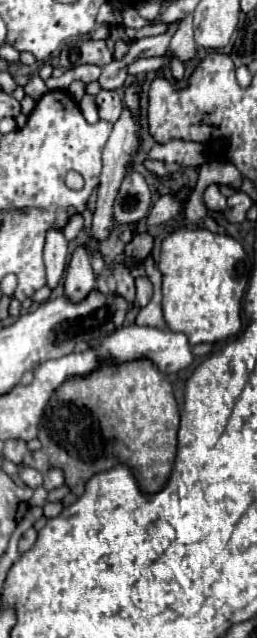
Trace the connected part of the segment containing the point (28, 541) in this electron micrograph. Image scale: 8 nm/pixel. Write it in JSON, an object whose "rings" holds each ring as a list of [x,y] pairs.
{"rings":[[[30,528],[30,530],[26,530],[26,532],[22,534],[22,538],[20,538],[20,544],[18,544],[20,554],[24,554],[26,550],[30,550],[30,548],[34,546],[34,542],[36,542],[36,530]]]}

